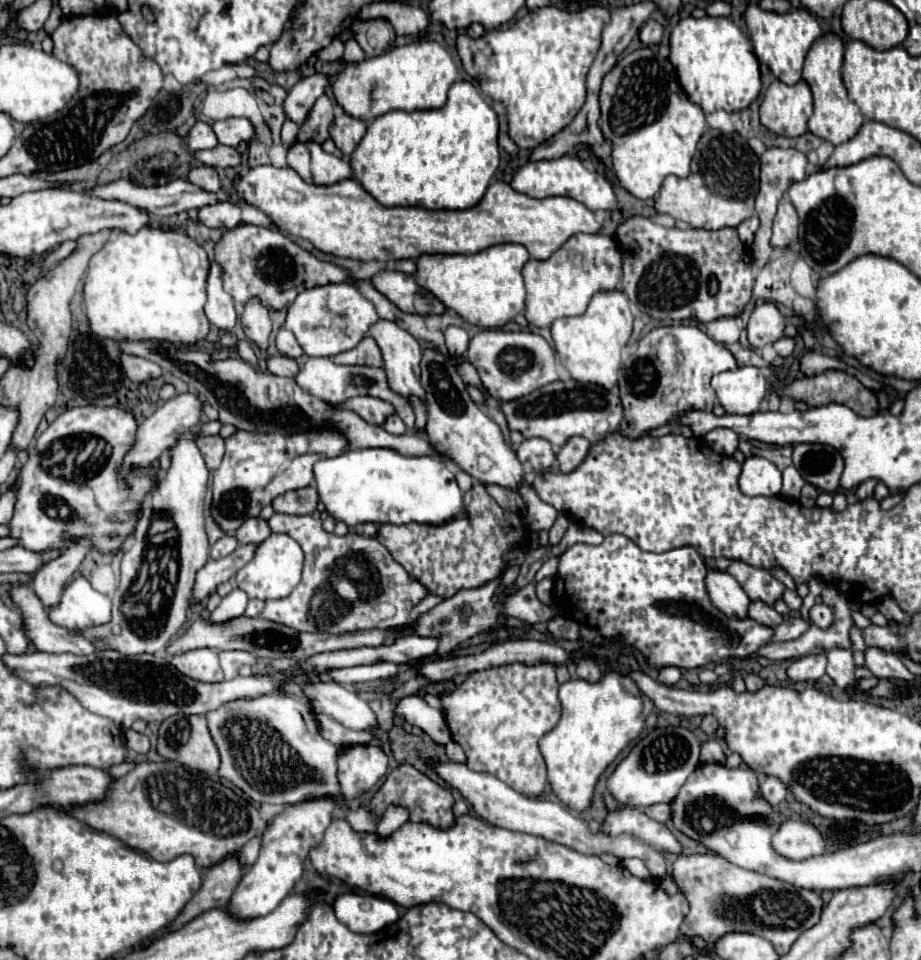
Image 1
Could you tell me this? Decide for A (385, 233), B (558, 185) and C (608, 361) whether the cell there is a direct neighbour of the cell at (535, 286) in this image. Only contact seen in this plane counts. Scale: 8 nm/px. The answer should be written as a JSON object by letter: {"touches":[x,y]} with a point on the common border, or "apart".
{"A":{"touches":[563,243]},"B":"apart","C":{"touches":[586,308]}}

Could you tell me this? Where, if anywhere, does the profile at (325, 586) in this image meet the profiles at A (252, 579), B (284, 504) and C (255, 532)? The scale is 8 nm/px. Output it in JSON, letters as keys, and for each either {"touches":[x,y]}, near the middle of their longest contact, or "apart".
{"A":{"touches":[302,564]},"B":{"touches":[294,514]},"C":{"touches":[270,526]}}

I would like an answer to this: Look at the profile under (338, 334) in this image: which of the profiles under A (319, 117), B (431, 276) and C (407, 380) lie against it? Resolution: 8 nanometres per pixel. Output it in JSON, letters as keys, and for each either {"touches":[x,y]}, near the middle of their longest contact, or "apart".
{"A":"apart","B":"apart","C":{"touches":[371,325]}}

